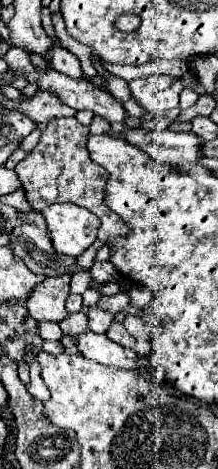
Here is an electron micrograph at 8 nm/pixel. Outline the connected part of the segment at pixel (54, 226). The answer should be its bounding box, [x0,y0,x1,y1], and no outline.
[41,204,99,256]

